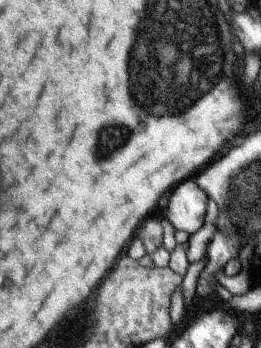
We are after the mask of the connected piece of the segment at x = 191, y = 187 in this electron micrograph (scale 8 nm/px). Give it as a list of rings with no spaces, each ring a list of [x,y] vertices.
[[[185,180],[185,184],[181,184],[181,188],[175,188],[169,196],[169,204],[163,216],[175,230],[184,230],[192,235],[205,222],[208,202],[208,193],[197,186],[195,180]]]

